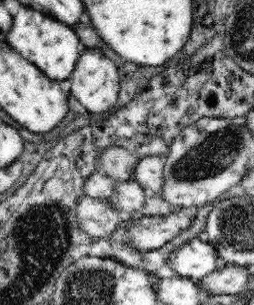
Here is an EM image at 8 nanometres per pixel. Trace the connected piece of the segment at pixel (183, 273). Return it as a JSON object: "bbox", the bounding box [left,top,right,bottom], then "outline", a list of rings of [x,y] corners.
{"bbox":[167,238,219,282],"outline":[[[195,238],[177,247],[167,265],[176,272],[176,277],[195,282],[219,270],[219,254],[205,238]]]}

